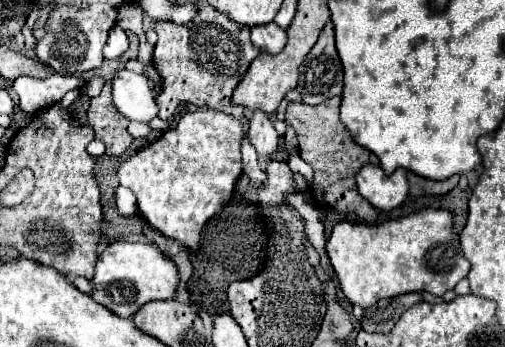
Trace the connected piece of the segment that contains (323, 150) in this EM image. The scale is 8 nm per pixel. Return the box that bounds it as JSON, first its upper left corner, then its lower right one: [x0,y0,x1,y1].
[285,97,377,225]

